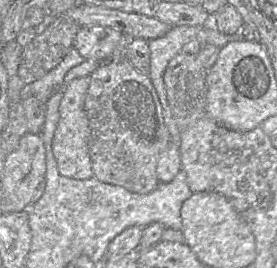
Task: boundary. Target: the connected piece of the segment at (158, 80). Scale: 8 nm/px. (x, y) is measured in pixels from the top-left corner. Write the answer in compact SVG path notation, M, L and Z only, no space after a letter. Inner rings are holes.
M210 22L210 24L206 26L172 26L164 36L148 40L150 49L149 78L158 95L162 107L164 123L170 135L170 141L174 142L178 146L178 149L179 149L180 131L176 125L175 119L170 109L164 86L164 72L166 70L169 61L181 51L182 47L186 43L195 39L197 39L199 42L205 42L206 44L211 44L221 49L227 43L232 41L238 41L241 40L242 38L244 37L241 35L241 33L231 35L221 33Z

